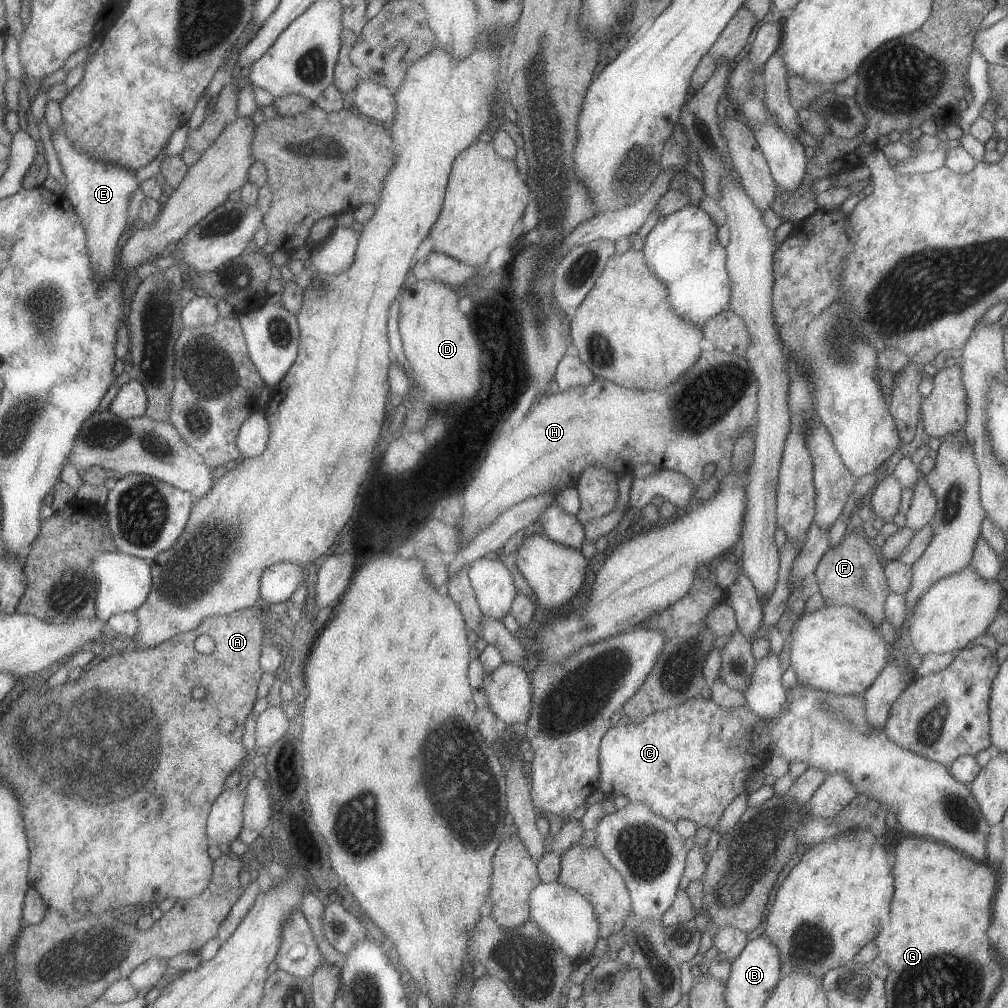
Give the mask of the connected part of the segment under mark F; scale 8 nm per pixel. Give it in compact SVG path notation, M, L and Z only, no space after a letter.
M861 531L845 534L838 546L832 546L822 556L815 572L816 586L830 607L850 606L862 612L876 628L884 621L884 602L889 594L885 568L876 556L869 539Z

